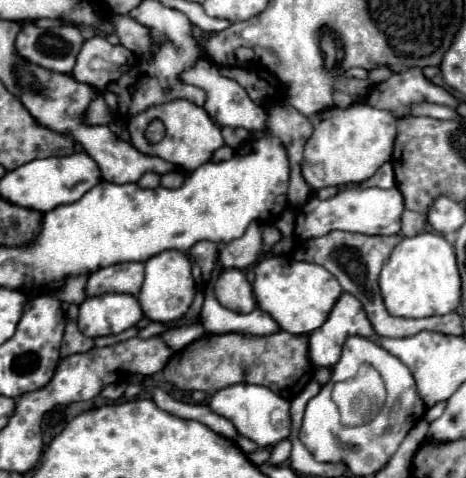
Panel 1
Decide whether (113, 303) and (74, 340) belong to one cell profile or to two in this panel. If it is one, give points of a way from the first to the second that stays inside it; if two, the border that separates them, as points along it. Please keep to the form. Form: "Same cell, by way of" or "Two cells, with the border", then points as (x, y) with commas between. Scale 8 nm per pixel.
Two cells, with the border (76, 322), (77, 326), (79, 327), (79, 330), (83, 334), (85, 334), (85, 336), (94, 339)

